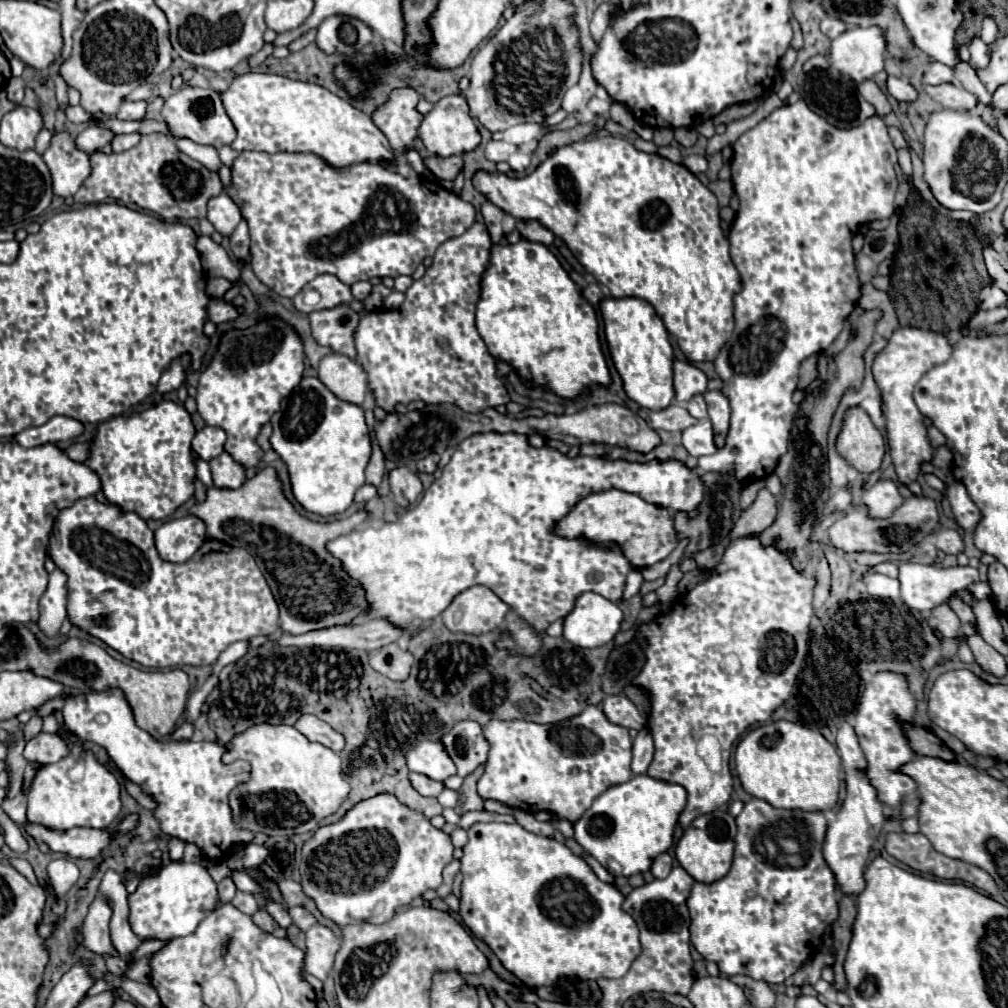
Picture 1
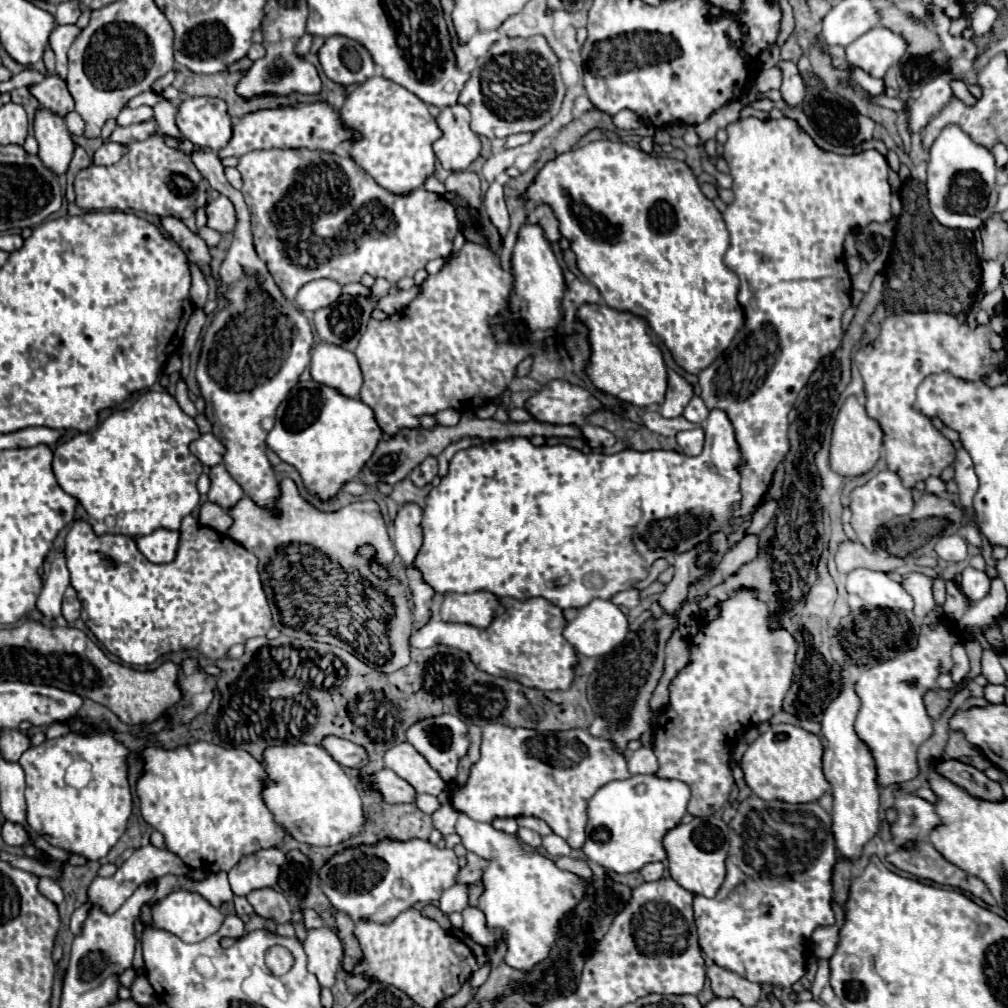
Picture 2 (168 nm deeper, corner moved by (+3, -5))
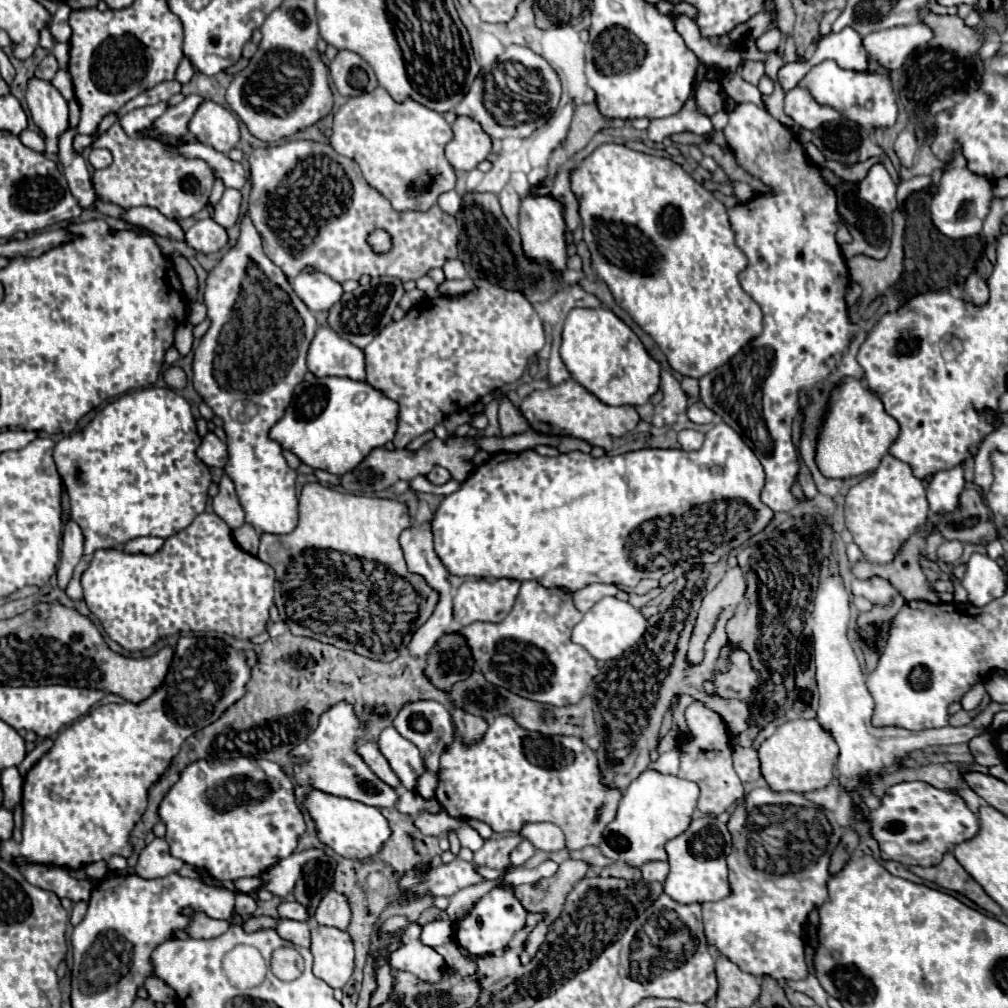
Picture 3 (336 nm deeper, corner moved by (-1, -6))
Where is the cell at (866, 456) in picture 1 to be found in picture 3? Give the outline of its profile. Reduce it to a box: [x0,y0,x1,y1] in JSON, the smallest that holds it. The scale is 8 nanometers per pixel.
[816,378,898,478]

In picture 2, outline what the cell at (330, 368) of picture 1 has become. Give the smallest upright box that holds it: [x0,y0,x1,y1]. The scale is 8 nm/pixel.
[312,341,362,397]

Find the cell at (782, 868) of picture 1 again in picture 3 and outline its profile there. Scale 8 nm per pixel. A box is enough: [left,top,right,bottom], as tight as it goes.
[702,788,842,980]

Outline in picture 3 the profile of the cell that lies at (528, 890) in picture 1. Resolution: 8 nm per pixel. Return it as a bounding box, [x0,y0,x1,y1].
[458,820,486,852]

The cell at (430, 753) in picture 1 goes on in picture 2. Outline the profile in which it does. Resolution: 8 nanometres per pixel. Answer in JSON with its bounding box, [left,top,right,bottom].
[384,741,446,795]

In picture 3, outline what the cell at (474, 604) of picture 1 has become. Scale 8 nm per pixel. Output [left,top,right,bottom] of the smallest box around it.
[454,580,520,626]

